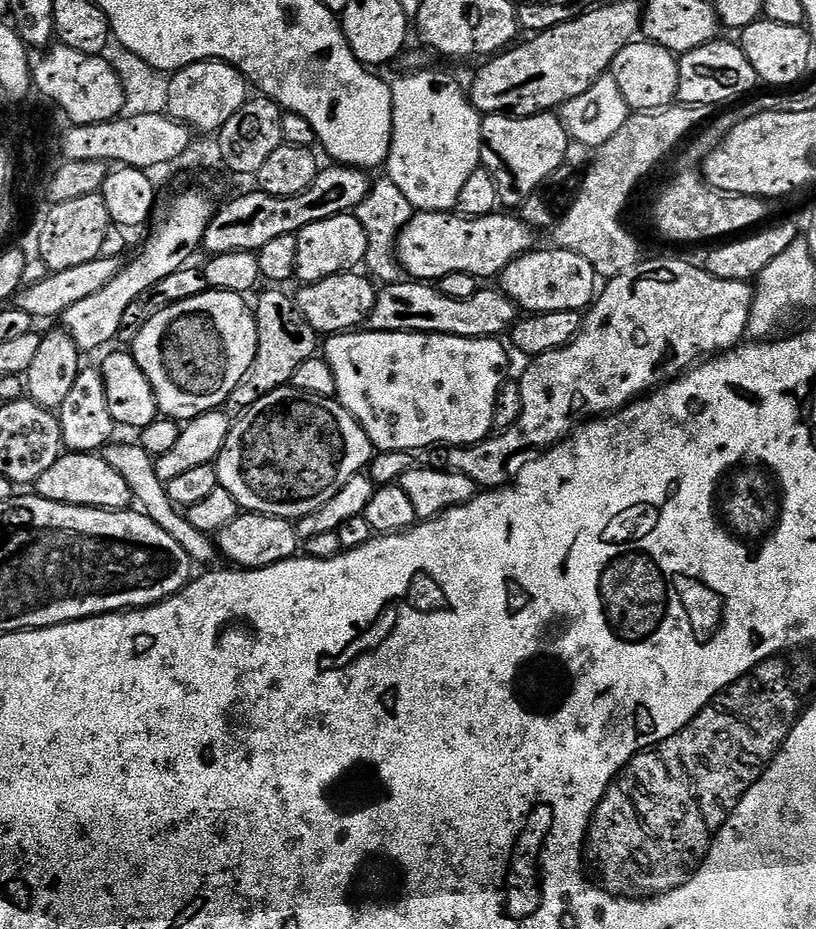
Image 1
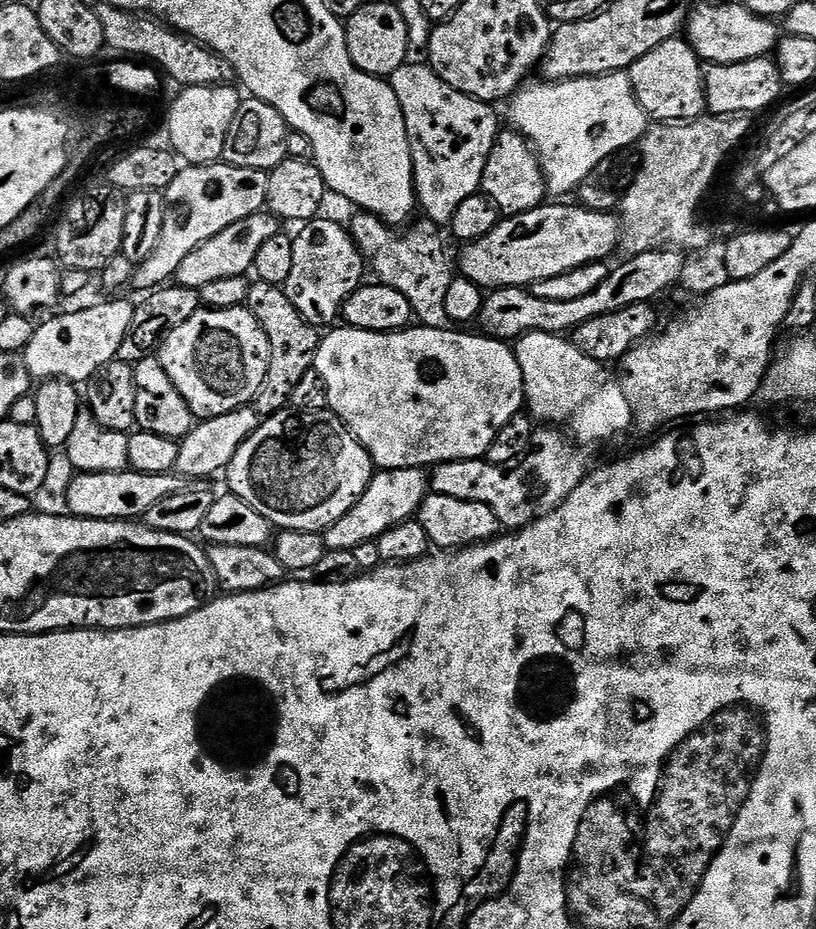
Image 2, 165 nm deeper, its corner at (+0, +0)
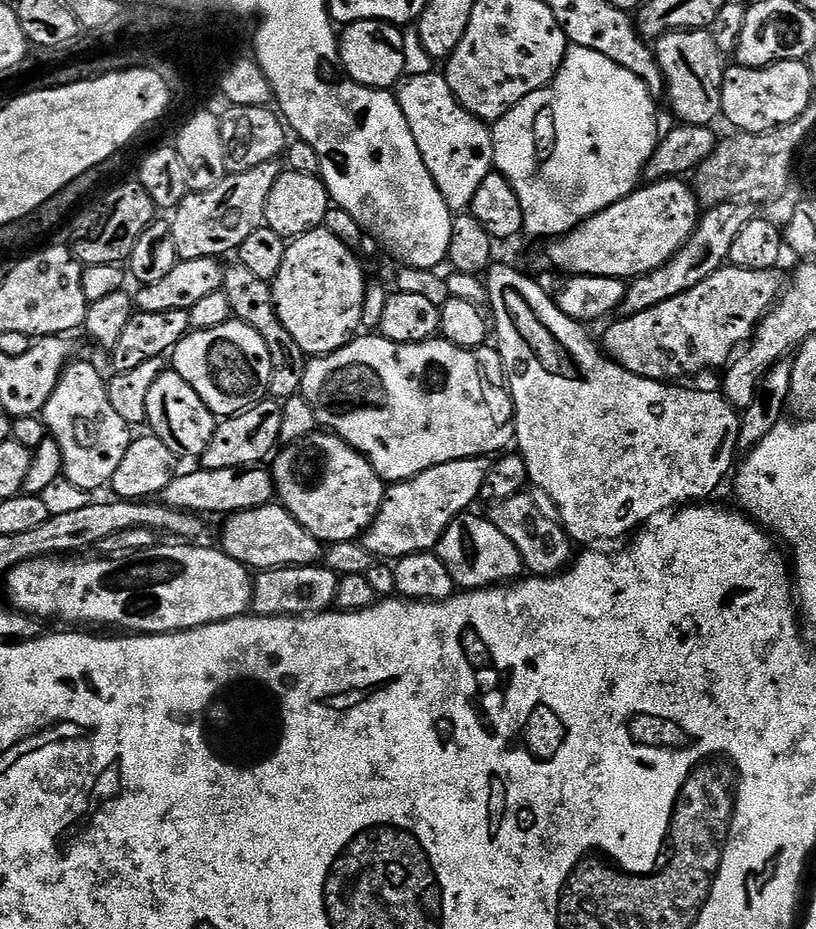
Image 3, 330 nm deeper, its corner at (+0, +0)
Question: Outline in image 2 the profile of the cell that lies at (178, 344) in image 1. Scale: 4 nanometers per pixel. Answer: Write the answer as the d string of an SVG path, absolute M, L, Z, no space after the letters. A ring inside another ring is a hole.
M247 306L201 307L164 337L158 355L166 374L190 406L193 417L209 420L251 405L266 382L270 342Z

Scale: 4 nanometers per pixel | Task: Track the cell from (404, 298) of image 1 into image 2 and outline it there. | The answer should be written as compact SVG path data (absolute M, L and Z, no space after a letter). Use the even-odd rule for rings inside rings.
M659 248L653 252L643 252L637 256L624 258L617 268L609 271L602 286L590 290L583 298L574 298L567 302L550 302L550 298L538 298L531 290L522 288L498 288L489 291L484 297L484 305L478 317L479 331L494 340L515 342L528 332L546 334L570 334L582 322L598 318L602 314L614 314L626 310L626 306L647 304L655 301L655 296L663 294L667 288L681 283L685 253L680 250Z

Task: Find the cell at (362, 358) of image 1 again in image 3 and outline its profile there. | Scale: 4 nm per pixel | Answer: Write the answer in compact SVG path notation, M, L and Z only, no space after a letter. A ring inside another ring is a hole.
M360 334L349 340L345 348L339 348L329 356L317 356L308 360L304 371L302 395L304 401L314 410L317 425L321 429L333 432L335 436L342 437L351 448L360 451L374 466L374 470L380 475L381 480L385 482L412 480L418 474L446 462L488 458L507 449L514 440L512 393L508 391L508 382L504 375L504 364L500 360L500 353L492 346L459 348L443 338L433 338L417 344L399 344L398 342L390 342L379 334Z

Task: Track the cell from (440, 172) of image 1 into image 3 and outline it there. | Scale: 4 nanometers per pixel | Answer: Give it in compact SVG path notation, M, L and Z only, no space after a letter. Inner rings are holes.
M420 72L411 76L401 80L395 89L396 101L402 114L406 114L410 134L414 134L414 142L418 142L418 154L422 154L422 162L426 162L434 186L438 186L446 206L453 213L463 213L471 209L474 194L478 194L478 186L482 186L482 178L494 171L491 127L456 101L447 75Z

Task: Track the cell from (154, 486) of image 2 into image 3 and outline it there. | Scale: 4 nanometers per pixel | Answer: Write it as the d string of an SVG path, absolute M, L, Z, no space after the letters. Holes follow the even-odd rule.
M247 464L246 466L230 466L230 470L206 470L199 466L193 468L193 472L181 471L166 486L162 493L162 503L167 508L195 512L205 517L208 515L223 518L230 512L254 510L263 504L271 504L276 496L272 473L267 467Z

